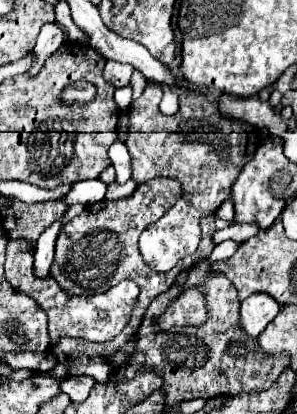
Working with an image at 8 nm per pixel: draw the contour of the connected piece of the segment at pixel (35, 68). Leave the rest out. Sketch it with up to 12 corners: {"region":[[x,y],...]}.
{"region":[[57,24],[41,28],[29,76],[41,72],[47,60],[61,44],[63,32]]}

